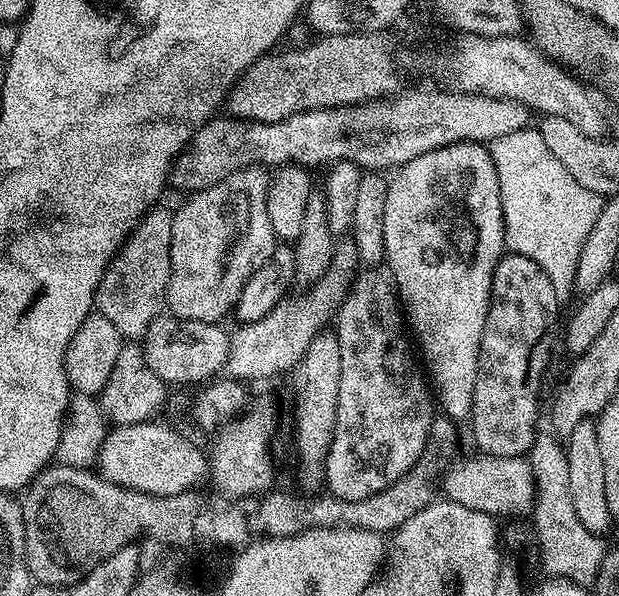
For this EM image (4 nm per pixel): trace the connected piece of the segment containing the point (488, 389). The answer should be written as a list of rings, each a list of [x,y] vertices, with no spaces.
[[[503,254],[492,273],[488,317],[480,341],[476,389],[468,426],[479,452],[492,457],[525,456],[530,450],[538,424],[538,394],[554,347],[560,300],[548,273],[532,257]]]

